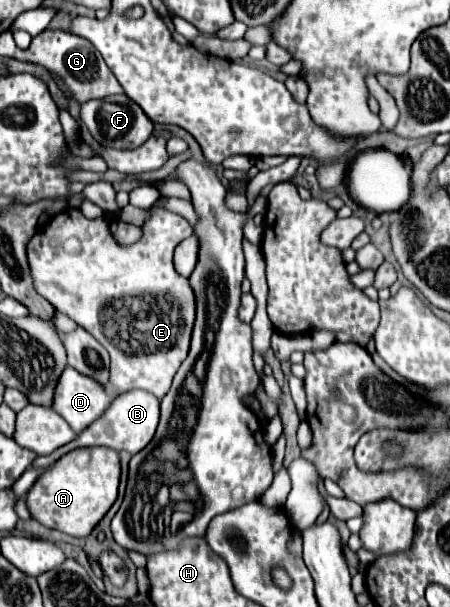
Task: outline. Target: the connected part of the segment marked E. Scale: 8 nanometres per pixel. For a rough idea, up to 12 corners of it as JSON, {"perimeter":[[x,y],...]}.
{"perimeter":[[156,204],[136,244],[66,208],[28,242],[34,286],[162,398],[196,296],[194,228]]}

